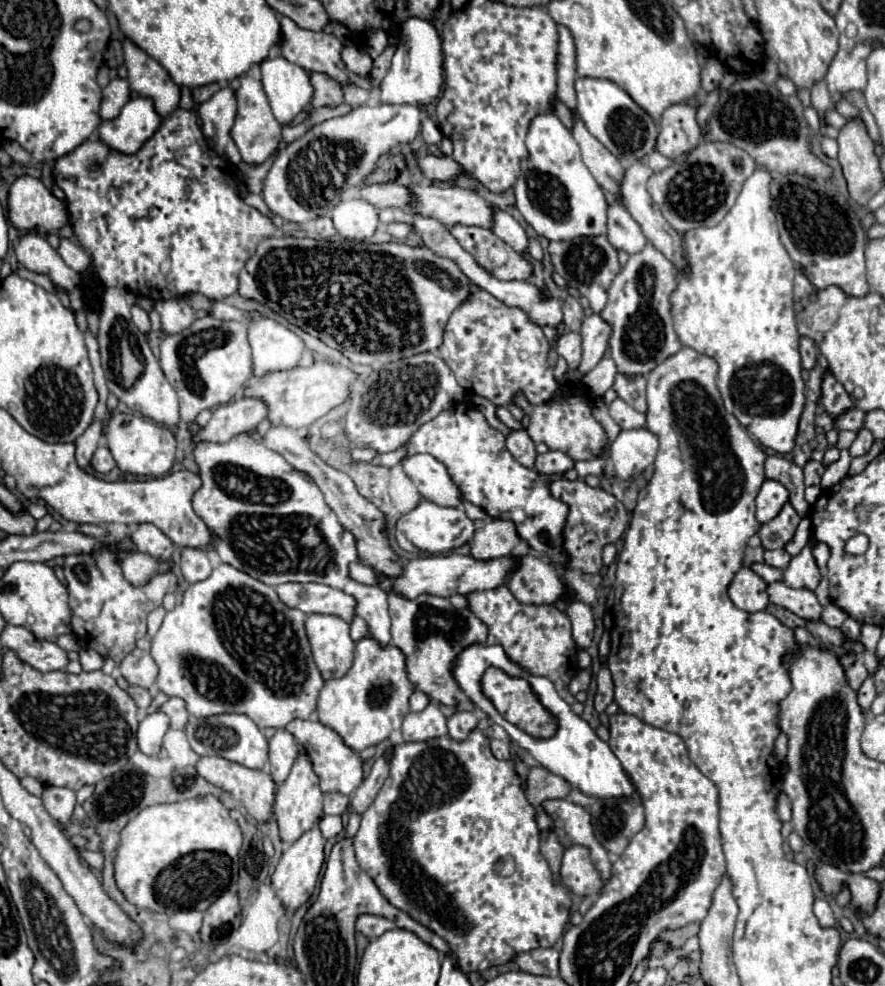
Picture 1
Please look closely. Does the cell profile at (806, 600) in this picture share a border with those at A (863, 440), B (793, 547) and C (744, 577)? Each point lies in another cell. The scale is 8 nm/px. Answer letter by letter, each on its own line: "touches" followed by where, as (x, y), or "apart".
A: apart
B: apart
C: touches (767, 594)

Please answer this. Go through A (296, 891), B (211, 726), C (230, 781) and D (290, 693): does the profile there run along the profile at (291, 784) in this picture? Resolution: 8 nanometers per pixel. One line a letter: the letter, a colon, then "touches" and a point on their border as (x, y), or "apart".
A: touches (302, 834)
B: apart
C: touches (274, 802)
D: apart

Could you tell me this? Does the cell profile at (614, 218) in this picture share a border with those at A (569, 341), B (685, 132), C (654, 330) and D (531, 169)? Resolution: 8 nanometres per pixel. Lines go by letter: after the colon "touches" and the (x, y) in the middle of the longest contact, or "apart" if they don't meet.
A: apart
B: apart
C: touches (637, 251)
D: touches (606, 218)

